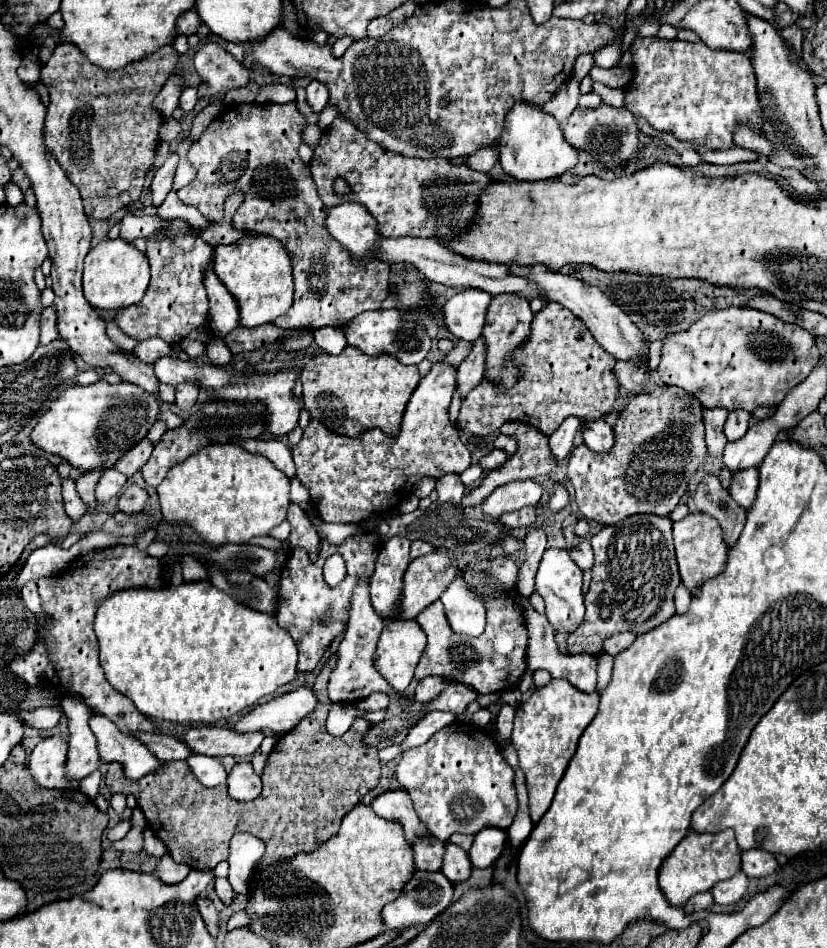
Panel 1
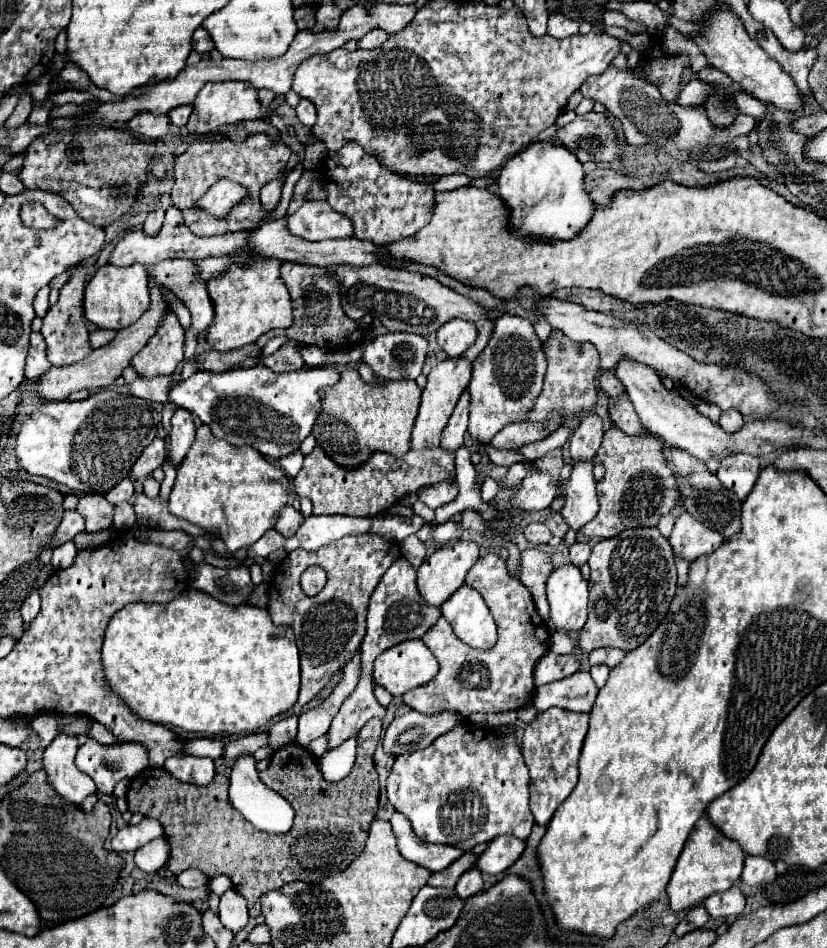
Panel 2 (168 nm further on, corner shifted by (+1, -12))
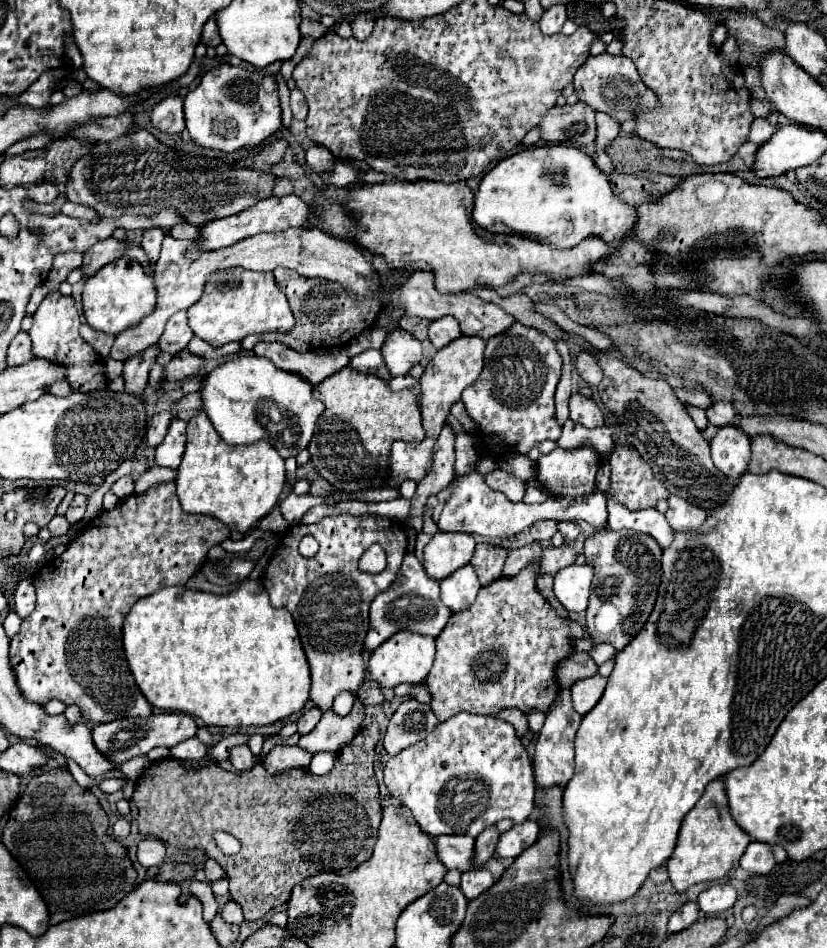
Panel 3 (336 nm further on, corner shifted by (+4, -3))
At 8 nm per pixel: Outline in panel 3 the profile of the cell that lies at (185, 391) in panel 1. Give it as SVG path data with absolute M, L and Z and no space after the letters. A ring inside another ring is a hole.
M175 418L169 426L165 440L155 448L155 464L161 468L177 470L181 464L181 456L185 450L185 428L187 422Z

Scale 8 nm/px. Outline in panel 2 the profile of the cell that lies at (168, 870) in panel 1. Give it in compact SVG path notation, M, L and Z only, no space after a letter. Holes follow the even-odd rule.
M188 869L188 871L182 871L180 875L176 875L176 883L182 887L202 887L208 883L208 877L198 869Z

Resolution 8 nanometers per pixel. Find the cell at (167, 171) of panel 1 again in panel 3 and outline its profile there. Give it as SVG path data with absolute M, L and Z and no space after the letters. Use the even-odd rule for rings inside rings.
M147 228L143 232L143 240L141 240L141 248L147 254L147 260L151 264L151 274L155 270L155 264L159 260L159 252L161 252L161 242L163 242L163 230L161 228Z

